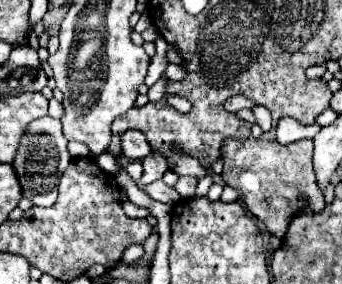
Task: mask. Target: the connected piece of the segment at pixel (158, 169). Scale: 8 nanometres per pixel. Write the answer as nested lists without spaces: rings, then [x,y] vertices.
[[[152,152],[152,154],[148,154],[148,156],[142,160],[142,166],[144,166],[144,174],[142,174],[142,178],[138,180],[138,186],[140,186],[140,188],[164,176],[164,172],[166,172],[166,158],[164,158],[162,154],[158,154],[158,152]]]

